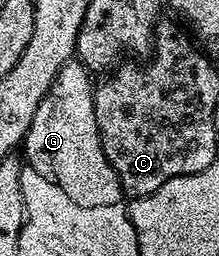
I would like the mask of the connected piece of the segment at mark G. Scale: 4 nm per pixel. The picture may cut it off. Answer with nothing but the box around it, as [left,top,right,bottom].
[21,60,125,205]

